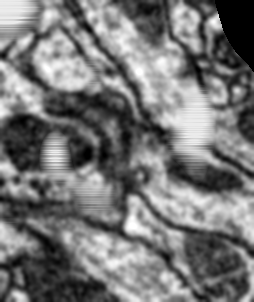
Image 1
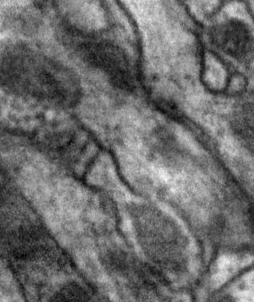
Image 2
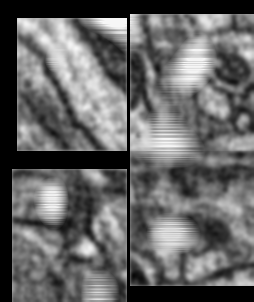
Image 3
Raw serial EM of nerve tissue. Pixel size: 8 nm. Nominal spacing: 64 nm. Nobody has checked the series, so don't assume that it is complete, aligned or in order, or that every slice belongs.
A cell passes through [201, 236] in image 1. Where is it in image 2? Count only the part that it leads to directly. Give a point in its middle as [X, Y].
[163, 239]

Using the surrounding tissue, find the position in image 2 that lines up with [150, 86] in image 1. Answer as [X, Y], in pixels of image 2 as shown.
[154, 52]

